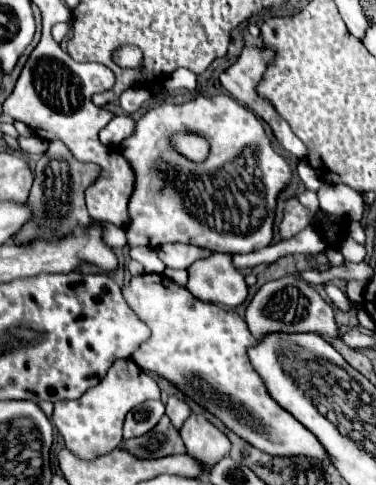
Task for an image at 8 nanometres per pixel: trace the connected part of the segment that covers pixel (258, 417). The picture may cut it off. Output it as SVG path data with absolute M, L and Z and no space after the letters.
M162 274L136 276L132 278L130 286L122 288L122 292L124 292L124 298L130 302L130 306L134 308L134 312L138 314L138 318L152 330L150 340L146 340L132 356L132 360L140 368L156 372L168 378L170 382L174 382L186 396L190 396L200 406L210 410L232 432L236 432L240 438L244 438L246 442L250 442L262 452L268 452L274 456L306 456L318 462L328 460L328 454L318 442L318 438L310 430L306 430L294 416L290 418L290 414L286 414L286 410L270 398L270 394L264 388L262 378L250 366L246 348L254 346L256 338L250 334L244 318L240 318L232 310L226 312L224 308L216 304L208 304L208 302L194 298L186 288L170 282Z

